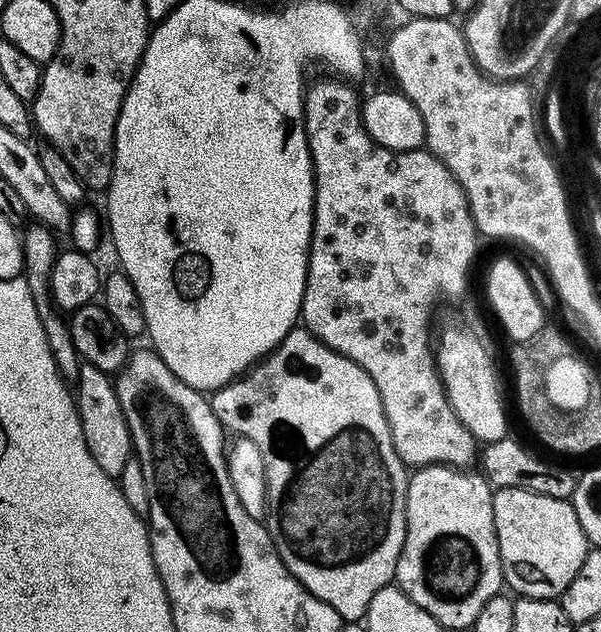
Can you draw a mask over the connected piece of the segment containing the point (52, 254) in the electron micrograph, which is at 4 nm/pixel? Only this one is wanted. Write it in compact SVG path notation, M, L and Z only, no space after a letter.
M38 223L33 227L35 229L30 229L27 233L24 233L22 278L28 283L29 293L32 295L34 304L36 304L37 317L45 329L46 341L49 344L49 351L55 360L57 369L65 380L72 381L78 377L82 363L71 341L69 324L63 312L56 307L50 292L51 271L58 258L60 246L54 242L55 234L46 226Z

